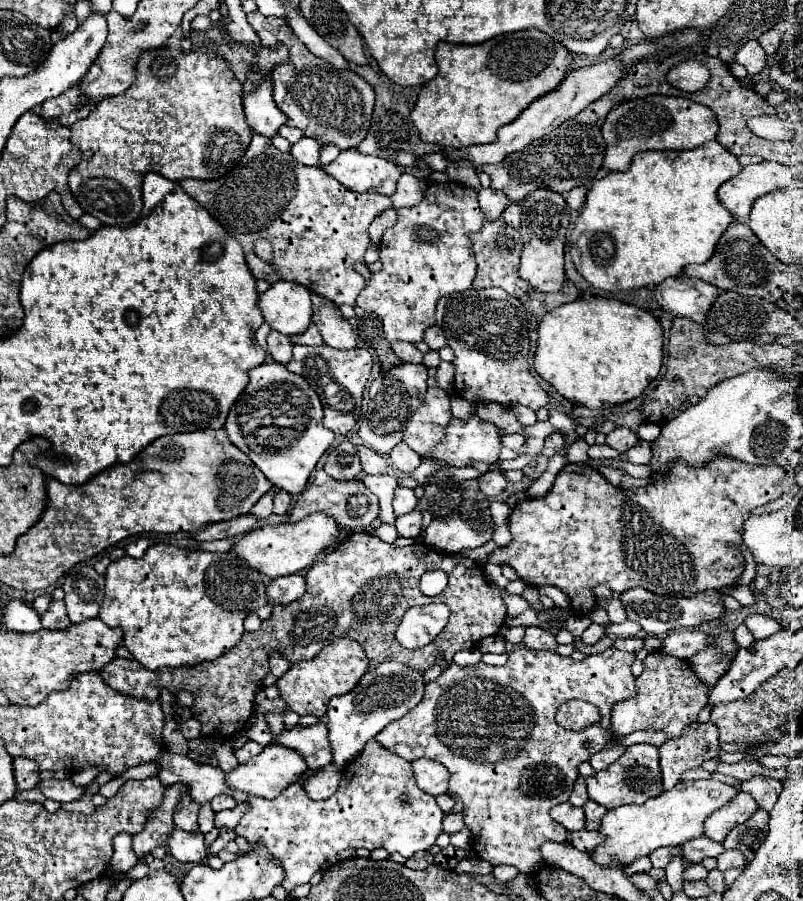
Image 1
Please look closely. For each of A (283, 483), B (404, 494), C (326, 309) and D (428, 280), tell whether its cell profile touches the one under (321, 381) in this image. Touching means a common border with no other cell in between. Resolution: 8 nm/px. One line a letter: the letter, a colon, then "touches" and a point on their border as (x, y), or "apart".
A: touches (317, 394)
B: apart
C: touches (339, 348)
D: apart

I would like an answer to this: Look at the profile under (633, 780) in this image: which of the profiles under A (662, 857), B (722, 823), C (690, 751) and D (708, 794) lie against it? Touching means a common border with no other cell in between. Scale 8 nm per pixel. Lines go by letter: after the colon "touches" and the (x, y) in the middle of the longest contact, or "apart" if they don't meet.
A: apart
B: apart
C: touches (660, 769)
D: touches (637, 803)

